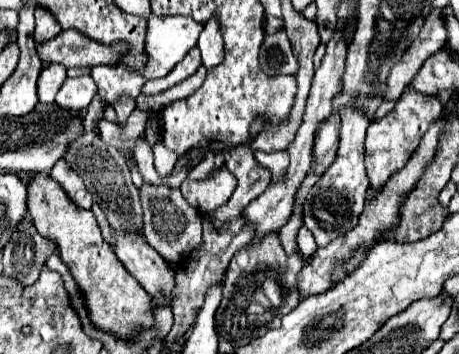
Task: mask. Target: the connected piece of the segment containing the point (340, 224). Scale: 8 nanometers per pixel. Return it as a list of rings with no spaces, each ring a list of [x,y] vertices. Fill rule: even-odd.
[[[358,109],[340,111],[340,119],[342,119],[340,149],[336,153],[336,159],[330,165],[330,169],[320,177],[316,187],[312,187],[304,203],[304,225],[314,235],[320,247],[328,245],[332,239],[344,235],[348,227],[356,225],[358,213],[366,199],[366,191],[370,187],[366,177],[366,167],[364,167],[364,135],[370,121]]]

